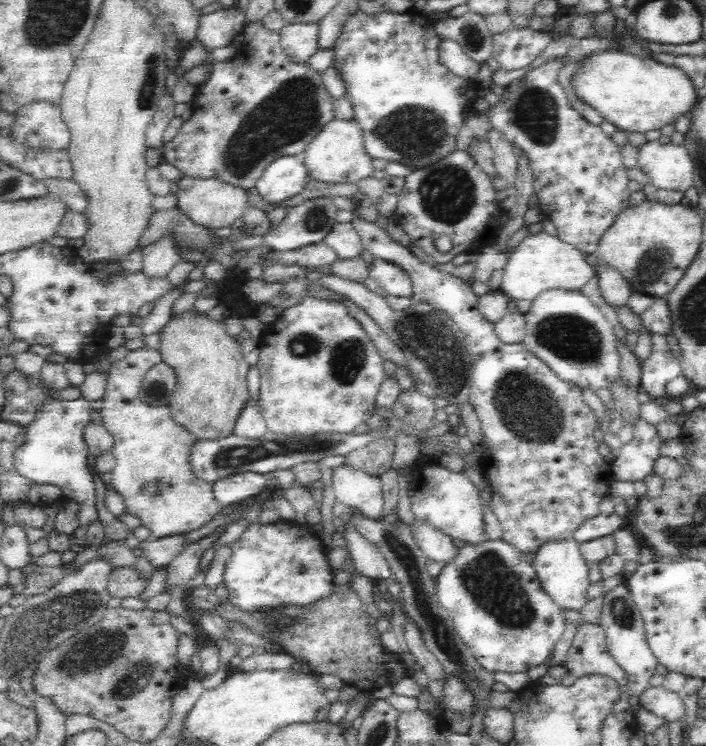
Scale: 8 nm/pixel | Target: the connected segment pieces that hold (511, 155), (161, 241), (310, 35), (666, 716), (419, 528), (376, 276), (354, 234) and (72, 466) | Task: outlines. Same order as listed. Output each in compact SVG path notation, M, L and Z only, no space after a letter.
M495 129L489 132L487 141L490 143L491 149L493 150L492 157L498 176L506 180L509 187L513 189L516 183L518 162L518 156L512 151L514 146L506 142L501 133Z
M164 234L156 242L142 249L143 271L148 276L167 276L171 268L181 260L176 241L171 234Z
M319 22L288 24L280 29L280 45L296 62L307 62L320 49Z
M661 685L646 687L639 696L639 703L644 709L654 713L654 716L663 718L666 724L675 720L680 721L685 715L683 694L668 691Z
M417 519L411 526L411 534L430 562L435 560L446 563L456 556L458 547L454 546L454 539L443 534L428 521Z
M374 257L368 264L369 277L373 278L380 288L397 297L412 296L413 282L410 275L393 262Z
M335 222L322 242L334 250L337 258L356 258L362 250L361 236L352 222Z
M83 397L44 401L36 422L26 427L25 442L16 450L14 460L15 469L24 478L41 486L59 486L66 500L80 503L79 525L91 525L99 521L94 504L94 477L88 467L90 452L83 437L86 426L91 424L90 414L90 401Z

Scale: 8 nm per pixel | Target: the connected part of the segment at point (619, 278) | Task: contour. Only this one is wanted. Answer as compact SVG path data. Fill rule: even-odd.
M602 262L602 266L598 268L597 277L601 296L608 305L615 309L627 306L633 289L618 270Z

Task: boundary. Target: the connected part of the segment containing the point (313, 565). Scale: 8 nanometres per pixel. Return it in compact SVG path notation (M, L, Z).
M279 519L276 523L271 524L260 524L258 522L249 524L248 528L246 528L246 531L241 534L240 538L232 543L231 549L232 555L226 561L223 583L229 590L228 601L230 601L232 605L238 607L238 609L242 609L242 611L264 610L267 613L272 609L277 609L278 607L284 605L296 605L298 607L303 607L309 605L310 603L316 602L317 600L328 598L332 593L334 593L333 589L334 586L336 586L336 583L334 582L333 576L335 573L327 561L326 545L321 537L321 533L316 532L316 530L314 530L312 526L307 523L300 525L296 521L288 522L286 520Z

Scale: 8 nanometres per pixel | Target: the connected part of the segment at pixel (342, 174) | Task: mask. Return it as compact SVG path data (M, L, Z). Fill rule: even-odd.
M352 118L334 119L325 124L316 138L306 146L301 159L307 168L309 178L326 183L350 183L356 185L363 178L372 175L375 168L373 158L366 152L362 127Z

